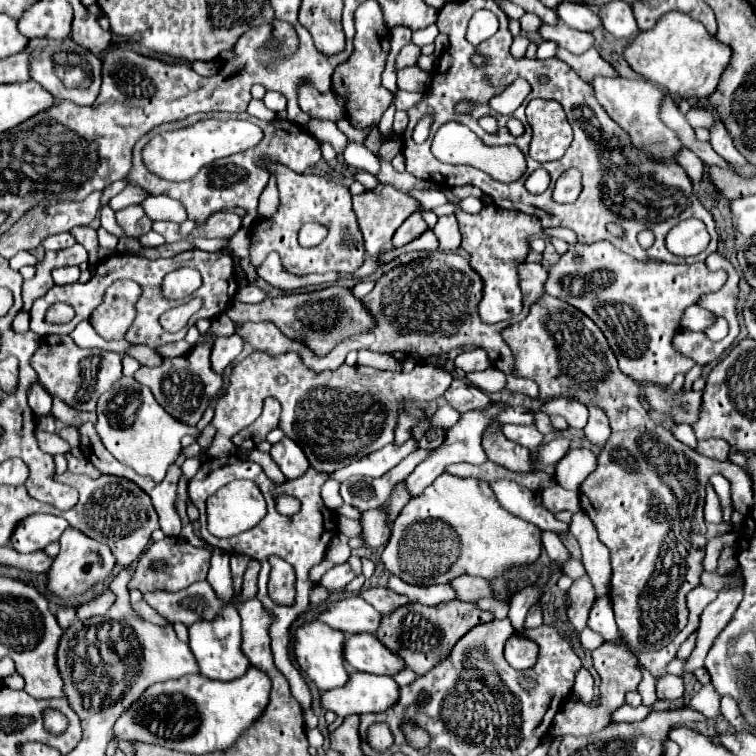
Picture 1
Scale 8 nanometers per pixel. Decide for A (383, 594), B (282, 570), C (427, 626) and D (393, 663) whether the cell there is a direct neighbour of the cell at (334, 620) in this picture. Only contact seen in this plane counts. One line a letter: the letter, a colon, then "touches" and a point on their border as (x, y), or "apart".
A: touches (370, 604)
B: apart
C: touches (379, 624)
D: touches (361, 632)

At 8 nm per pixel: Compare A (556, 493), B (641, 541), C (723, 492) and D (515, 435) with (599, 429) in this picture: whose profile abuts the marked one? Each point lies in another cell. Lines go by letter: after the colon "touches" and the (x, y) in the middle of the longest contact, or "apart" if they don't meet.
A: apart
B: touches (607, 418)
C: apart
D: apart

